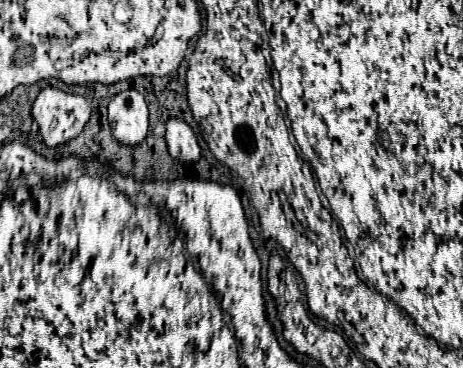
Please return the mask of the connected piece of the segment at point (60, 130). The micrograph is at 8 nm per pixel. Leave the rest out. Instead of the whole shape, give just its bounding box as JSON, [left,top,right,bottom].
[32,87,92,147]

